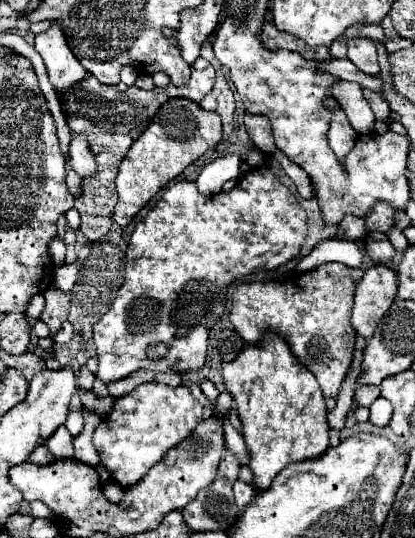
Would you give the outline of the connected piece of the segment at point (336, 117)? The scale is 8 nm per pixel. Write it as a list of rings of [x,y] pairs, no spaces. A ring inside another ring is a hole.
[[[330,98],[325,101],[325,106],[332,111],[332,121],[330,131],[328,131],[328,141],[332,151],[336,153],[336,157],[342,161],[346,157],[346,153],[354,147],[356,141],[356,131],[350,127],[344,111],[340,109],[338,101]]]

